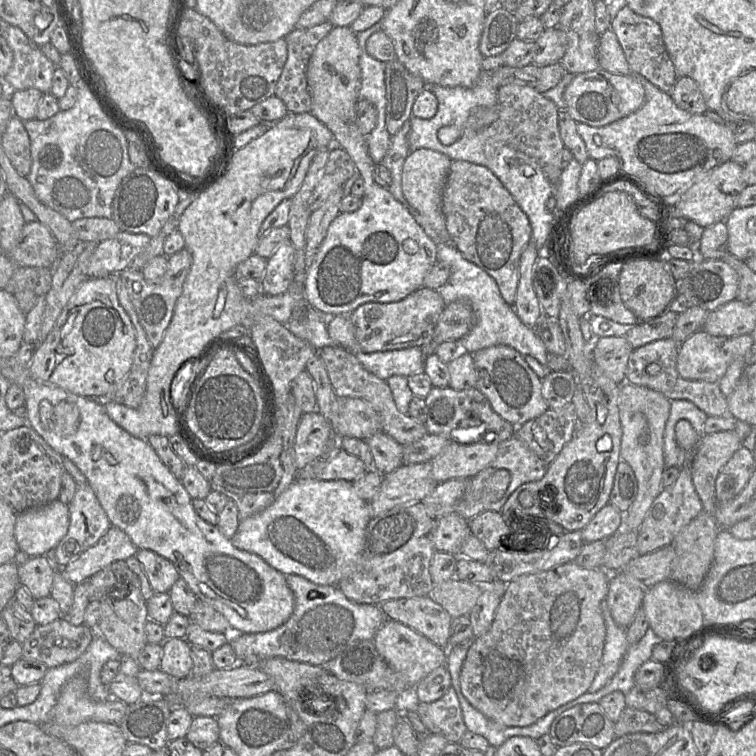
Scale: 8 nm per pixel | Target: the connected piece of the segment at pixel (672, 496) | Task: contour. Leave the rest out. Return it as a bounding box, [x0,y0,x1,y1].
[637,468,703,555]

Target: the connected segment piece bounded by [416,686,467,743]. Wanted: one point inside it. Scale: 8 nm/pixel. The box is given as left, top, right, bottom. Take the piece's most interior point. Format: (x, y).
(444, 717)

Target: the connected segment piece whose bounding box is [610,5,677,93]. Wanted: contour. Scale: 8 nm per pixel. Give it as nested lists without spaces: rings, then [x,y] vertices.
[[[624,5],[613,18],[610,29],[616,34],[633,74],[640,74],[663,92],[671,93],[677,74],[665,47],[660,25]]]

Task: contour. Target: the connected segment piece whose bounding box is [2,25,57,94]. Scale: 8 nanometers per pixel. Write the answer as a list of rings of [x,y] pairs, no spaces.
[[[9,25],[3,37],[13,52],[12,65],[2,79],[6,86],[13,90],[36,88],[43,94],[50,93],[57,66],[19,27]]]

